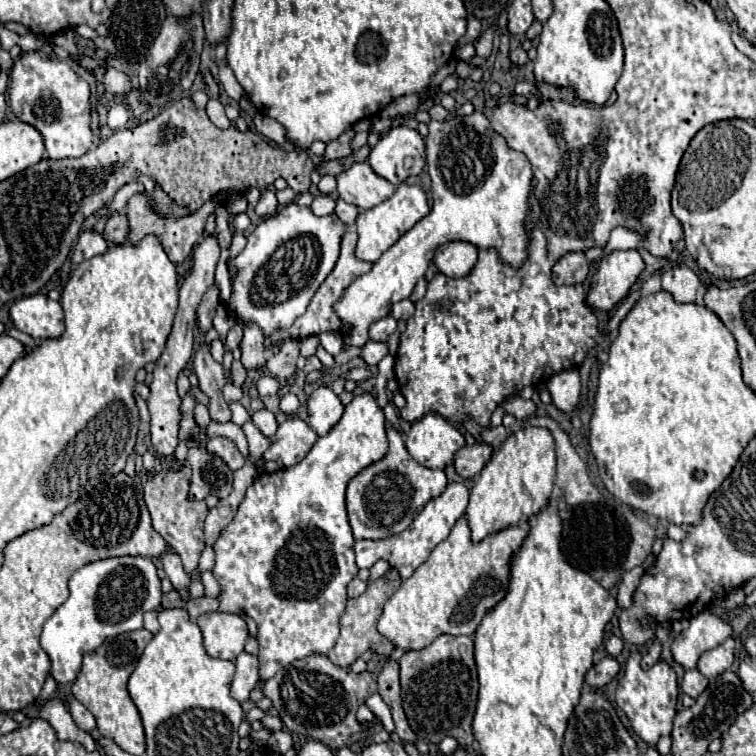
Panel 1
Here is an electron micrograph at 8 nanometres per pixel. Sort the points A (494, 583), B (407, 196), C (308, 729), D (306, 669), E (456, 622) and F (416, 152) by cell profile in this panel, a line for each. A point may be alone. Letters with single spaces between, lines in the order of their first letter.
A E
B
C D
F

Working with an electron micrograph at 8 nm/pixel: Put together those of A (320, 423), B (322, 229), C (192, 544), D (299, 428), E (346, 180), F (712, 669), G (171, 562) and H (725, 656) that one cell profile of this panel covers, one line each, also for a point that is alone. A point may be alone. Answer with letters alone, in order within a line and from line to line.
A
B
C
D
E
F H
G

